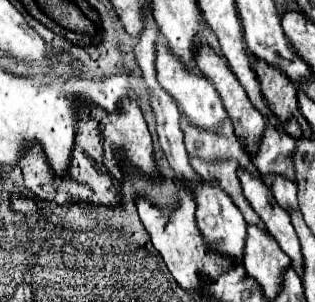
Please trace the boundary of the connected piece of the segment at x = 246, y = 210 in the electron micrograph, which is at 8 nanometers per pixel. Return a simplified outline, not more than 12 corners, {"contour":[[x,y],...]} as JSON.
{"contour":[[237,163],[191,165],[205,181],[221,187],[249,225],[263,227],[241,191]]}

